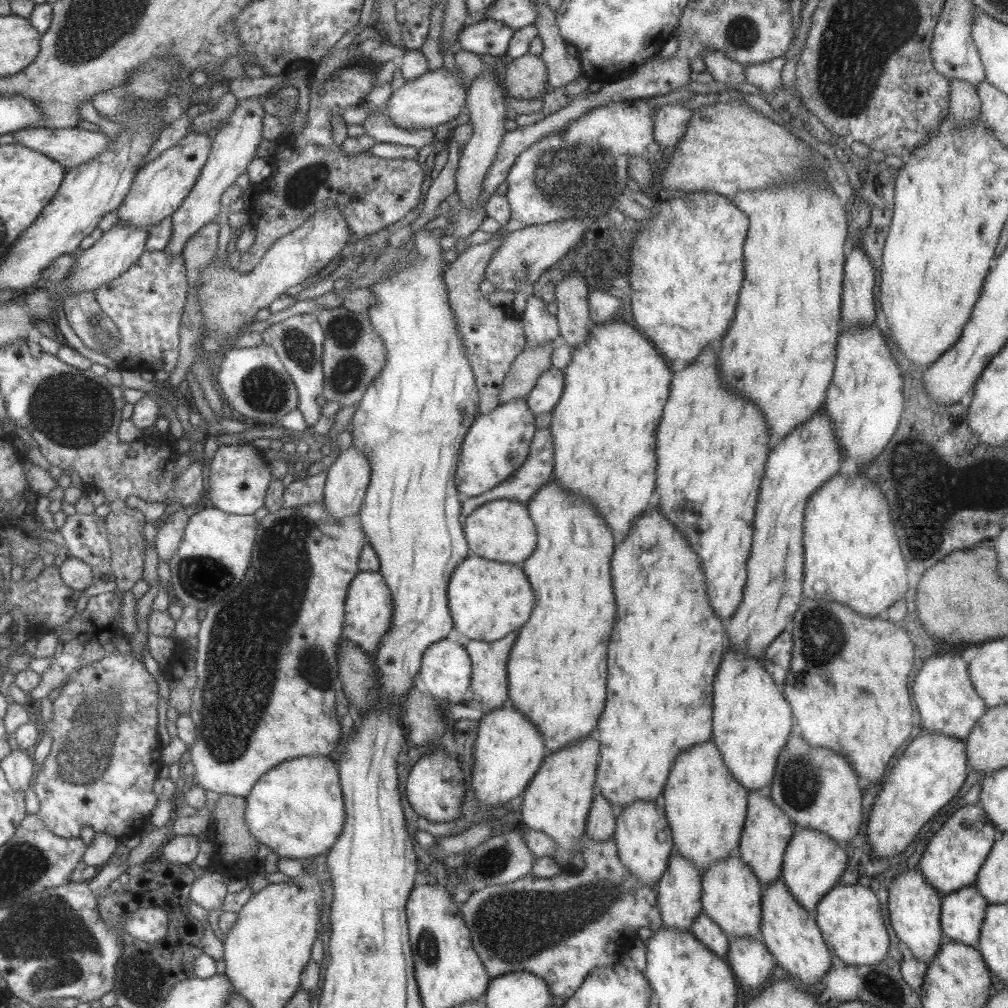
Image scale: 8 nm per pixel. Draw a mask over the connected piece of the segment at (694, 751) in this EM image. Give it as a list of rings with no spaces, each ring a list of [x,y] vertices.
[[[711,739],[678,752],[668,771],[662,788],[662,809],[672,832],[672,850],[695,865],[701,876],[713,861],[737,851],[748,790],[732,777]]]

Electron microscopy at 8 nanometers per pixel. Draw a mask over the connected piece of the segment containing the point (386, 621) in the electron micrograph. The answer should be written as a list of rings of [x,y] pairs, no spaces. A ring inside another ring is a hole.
[[[359,571],[351,579],[346,592],[341,638],[355,643],[361,650],[371,654],[379,646],[383,637],[387,635],[389,627],[391,627],[393,604],[390,590],[379,571]]]

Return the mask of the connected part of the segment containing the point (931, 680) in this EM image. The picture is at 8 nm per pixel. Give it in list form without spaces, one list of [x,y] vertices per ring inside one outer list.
[[[949,650],[927,659],[915,676],[911,692],[923,731],[964,741],[987,708],[973,688],[967,674],[968,664],[962,660],[961,651]]]

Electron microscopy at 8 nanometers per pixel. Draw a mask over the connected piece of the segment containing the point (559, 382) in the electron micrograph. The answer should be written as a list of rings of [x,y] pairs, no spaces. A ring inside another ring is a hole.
[[[556,367],[544,370],[525,401],[533,416],[550,412],[563,393],[563,373]]]

